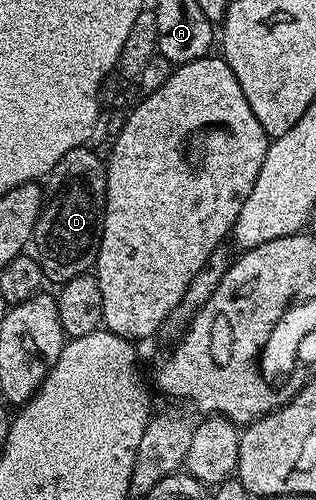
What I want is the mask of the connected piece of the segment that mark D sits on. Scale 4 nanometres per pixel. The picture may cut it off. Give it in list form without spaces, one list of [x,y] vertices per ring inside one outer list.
[[[82,146],[63,154],[43,184],[41,212],[31,241],[41,264],[41,275],[54,286],[66,284],[71,278],[84,276],[96,265],[101,245],[101,223],[105,217],[107,178],[106,161]]]

